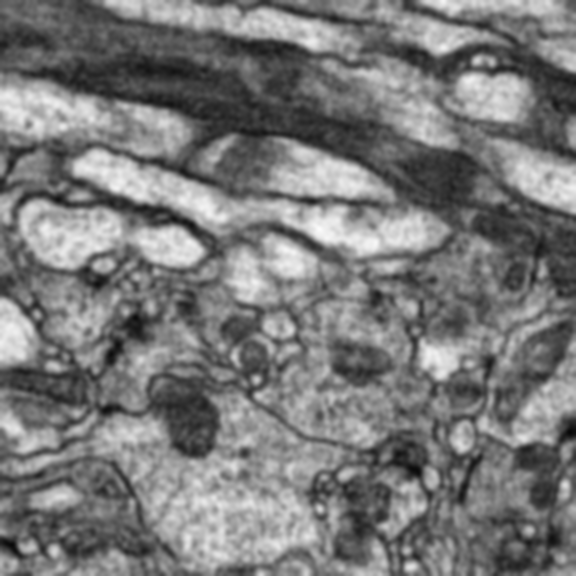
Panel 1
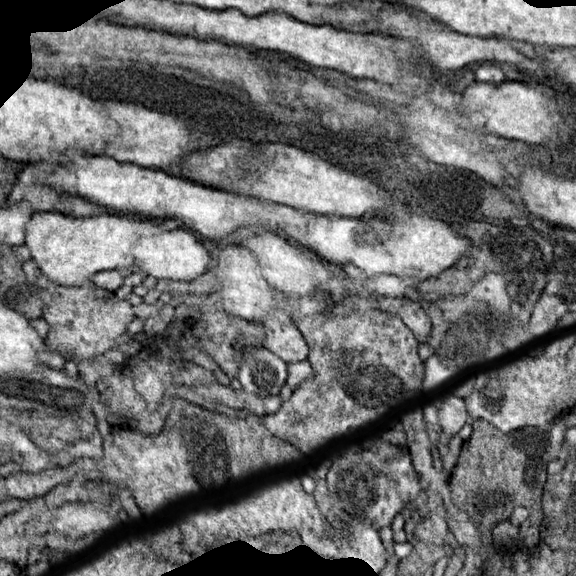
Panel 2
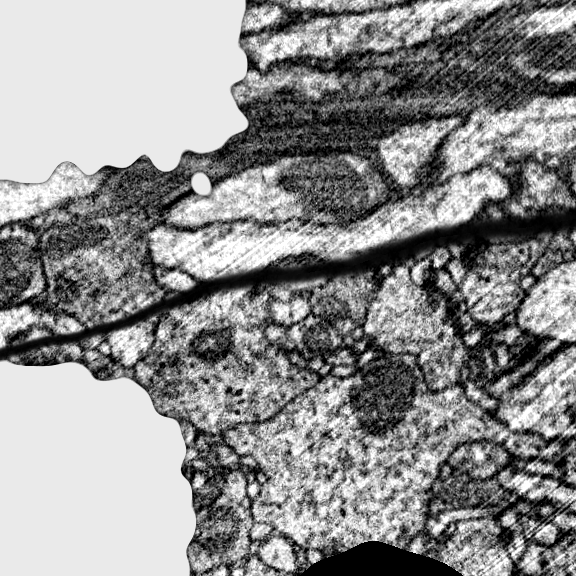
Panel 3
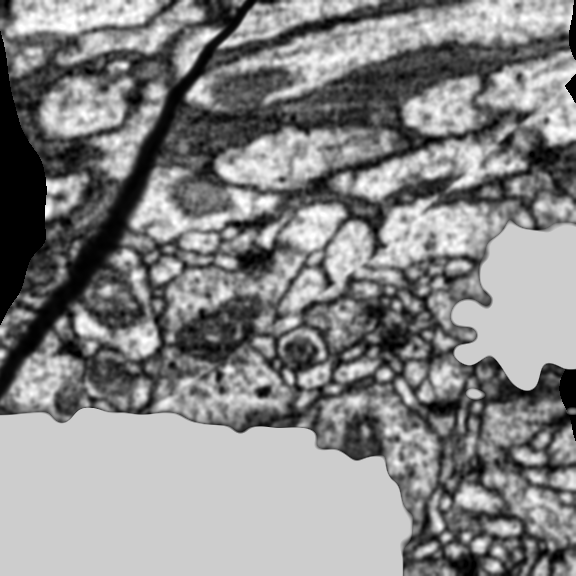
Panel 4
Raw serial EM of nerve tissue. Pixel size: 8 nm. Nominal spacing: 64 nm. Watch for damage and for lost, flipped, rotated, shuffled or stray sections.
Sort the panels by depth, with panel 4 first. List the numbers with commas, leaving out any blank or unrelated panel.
4, 2, 1, 3

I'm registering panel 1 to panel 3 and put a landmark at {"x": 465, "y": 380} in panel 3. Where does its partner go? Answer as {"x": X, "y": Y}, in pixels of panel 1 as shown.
{"x": 103, "y": 405}

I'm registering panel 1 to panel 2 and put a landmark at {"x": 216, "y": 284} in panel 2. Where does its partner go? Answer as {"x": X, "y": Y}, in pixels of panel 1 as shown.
{"x": 210, "y": 273}

